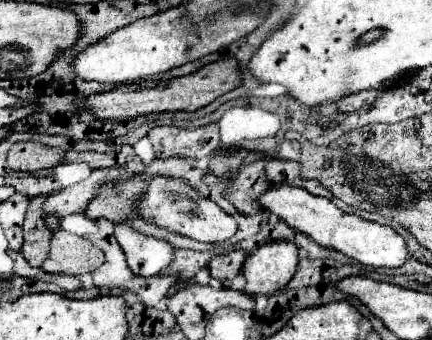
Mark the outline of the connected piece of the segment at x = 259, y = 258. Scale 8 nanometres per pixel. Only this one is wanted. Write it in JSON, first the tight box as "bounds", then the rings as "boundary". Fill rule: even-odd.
{"bounds":[242,241,298,295],"boundary":[[[276,241],[276,243],[262,245],[244,261],[244,267],[242,267],[242,273],[246,277],[244,291],[248,295],[274,295],[276,291],[284,289],[290,283],[290,279],[296,273],[296,265],[298,265],[298,247],[296,245],[292,245],[288,241]]]}

